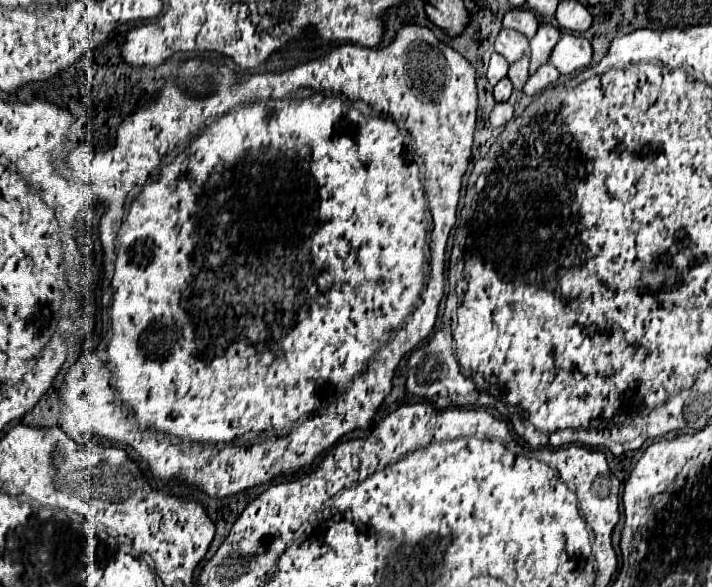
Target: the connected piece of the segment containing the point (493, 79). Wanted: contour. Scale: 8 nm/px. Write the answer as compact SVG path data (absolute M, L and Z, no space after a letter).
M492 54L492 58L490 58L490 66L488 66L488 82L492 84L492 86L496 86L502 78L506 78L506 74L508 74L508 62L500 56L500 54Z

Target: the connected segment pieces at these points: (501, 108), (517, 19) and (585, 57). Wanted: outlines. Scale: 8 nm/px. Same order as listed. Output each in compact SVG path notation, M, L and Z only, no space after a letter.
M500 102L500 104L496 104L496 106L494 106L494 110L492 110L492 114L490 114L490 124L492 124L494 128L506 126L506 124L510 122L512 114L514 114L512 106L510 106L508 102Z
M514 8L508 10L504 16L504 26L522 32L526 38L532 38L538 30L538 20L534 16L534 12L524 10L524 8Z
M564 34L554 46L554 52L550 56L550 62L556 66L560 74L572 74L574 70L586 68L590 60L592 44L584 36L576 34Z

